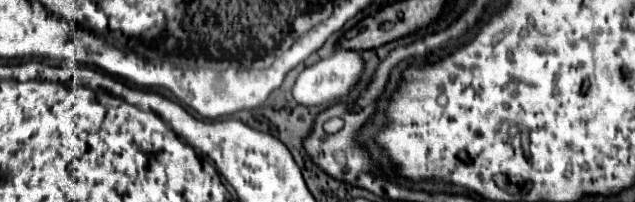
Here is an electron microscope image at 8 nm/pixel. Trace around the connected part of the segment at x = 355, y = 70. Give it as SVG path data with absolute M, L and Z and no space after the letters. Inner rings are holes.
M338 49L332 57L328 59L322 59L310 67L306 67L296 83L294 83L294 99L300 103L300 105L306 105L306 107L318 107L322 103L328 103L328 101L336 101L336 99L342 99L346 97L354 85L358 85L358 79L362 77L364 73L364 59L360 57L358 51L348 51L348 49Z

